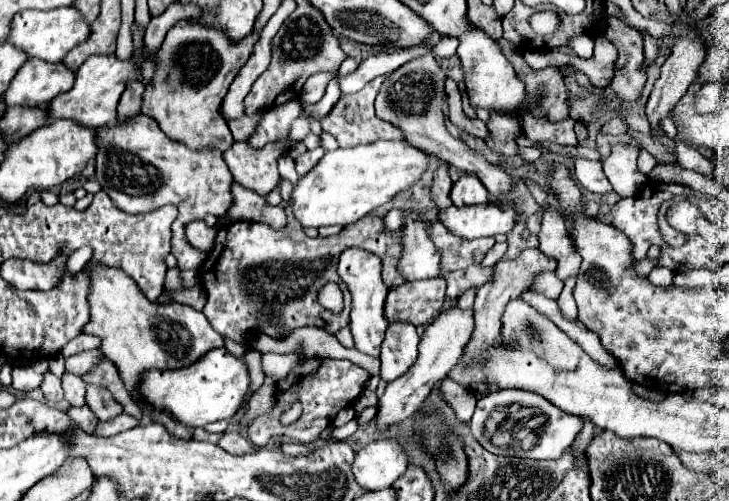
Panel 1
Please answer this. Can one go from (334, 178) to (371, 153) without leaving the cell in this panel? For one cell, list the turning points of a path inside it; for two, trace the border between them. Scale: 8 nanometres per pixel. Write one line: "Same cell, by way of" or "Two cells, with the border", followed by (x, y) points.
Same cell, by way of (350, 162)

